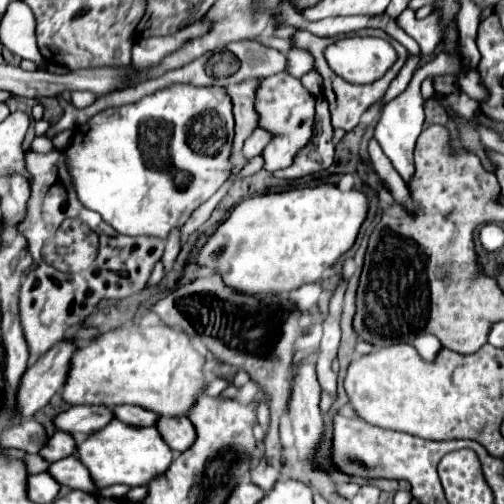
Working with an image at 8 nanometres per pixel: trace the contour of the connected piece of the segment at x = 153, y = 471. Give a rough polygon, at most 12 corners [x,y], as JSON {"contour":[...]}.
{"contour":[[112,420],[78,444],[98,488],[146,486],[174,460],[158,428]]}

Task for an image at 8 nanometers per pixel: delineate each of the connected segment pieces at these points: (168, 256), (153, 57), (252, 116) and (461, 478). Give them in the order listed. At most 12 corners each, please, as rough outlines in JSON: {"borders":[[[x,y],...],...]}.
{"borders":[[[180,228],[172,230],[161,258],[164,273],[173,267],[179,254]],[[198,20],[176,34],[138,38],[132,64],[154,66],[170,50],[204,34],[210,24]],[[260,78],[230,86],[235,120],[232,160],[258,128]],[[456,450],[438,474],[446,492],[488,484],[478,456]]]}

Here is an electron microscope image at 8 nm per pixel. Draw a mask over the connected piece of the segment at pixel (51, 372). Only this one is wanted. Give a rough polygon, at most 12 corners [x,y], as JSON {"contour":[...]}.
{"contour":[[58,342],[26,370],[22,418],[64,388],[78,346]]}

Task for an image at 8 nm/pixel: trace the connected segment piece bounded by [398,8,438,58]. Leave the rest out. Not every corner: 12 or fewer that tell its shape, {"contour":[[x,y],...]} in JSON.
{"contour":[[404,10],[398,26],[418,42],[422,58],[438,46],[438,16],[416,20]]}

